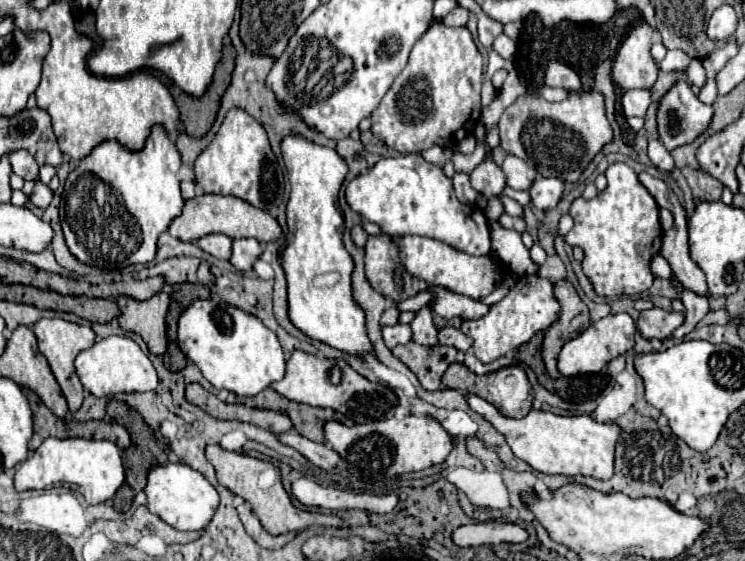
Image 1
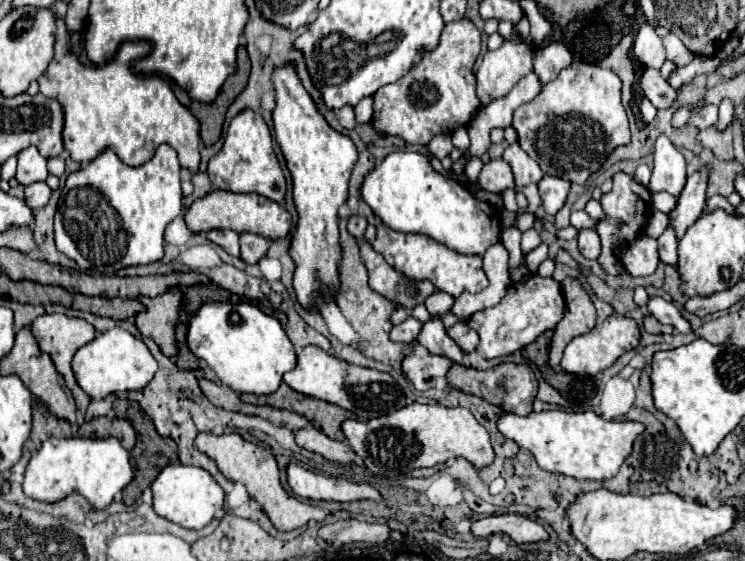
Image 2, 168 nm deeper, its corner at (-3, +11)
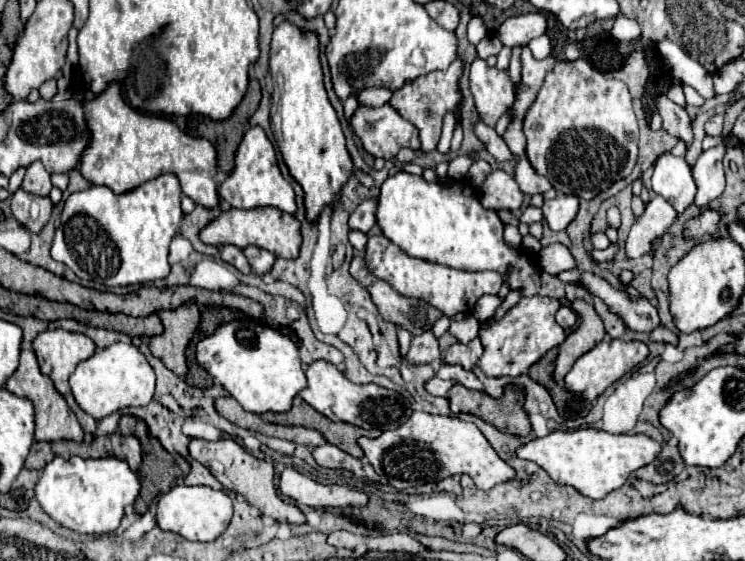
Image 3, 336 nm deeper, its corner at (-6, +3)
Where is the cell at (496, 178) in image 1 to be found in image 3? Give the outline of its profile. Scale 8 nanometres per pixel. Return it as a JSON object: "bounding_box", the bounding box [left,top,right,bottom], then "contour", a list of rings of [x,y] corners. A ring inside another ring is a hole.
{"bounding_box":[481,170,523,210],"contour":[[[495,170],[481,184],[481,204],[487,210],[517,210],[523,204],[523,194],[513,176]]]}

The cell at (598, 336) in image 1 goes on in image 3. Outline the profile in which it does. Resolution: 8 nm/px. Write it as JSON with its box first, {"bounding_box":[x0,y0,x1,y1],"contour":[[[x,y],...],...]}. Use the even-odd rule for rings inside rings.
{"bounding_box":[565,340,649,400],"contour":[[[603,340],[593,350],[583,354],[571,372],[565,376],[565,388],[569,392],[581,394],[587,400],[597,400],[613,382],[623,378],[629,370],[633,370],[637,364],[641,364],[649,356],[649,348],[643,342],[623,342],[623,340]]]}

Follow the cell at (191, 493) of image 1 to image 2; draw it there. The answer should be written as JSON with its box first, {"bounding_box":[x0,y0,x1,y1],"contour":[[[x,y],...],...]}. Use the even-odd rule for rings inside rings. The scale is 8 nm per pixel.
{"bounding_box":[152,462,224,530],"contour":[[[180,462],[168,464],[158,474],[158,478],[152,482],[152,492],[154,492],[154,510],[162,518],[192,530],[204,528],[214,518],[214,514],[222,508],[222,502],[224,502],[224,490],[210,476],[210,472],[206,472],[204,468],[186,466]]]}

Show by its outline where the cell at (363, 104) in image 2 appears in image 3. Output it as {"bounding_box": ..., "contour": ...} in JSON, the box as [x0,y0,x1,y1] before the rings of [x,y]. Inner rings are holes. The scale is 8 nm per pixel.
{"bounding_box":[359,88,391,106],"contour":[[[365,88],[363,92],[359,92],[359,104],[365,106],[383,106],[391,100],[391,90],[389,88]]]}

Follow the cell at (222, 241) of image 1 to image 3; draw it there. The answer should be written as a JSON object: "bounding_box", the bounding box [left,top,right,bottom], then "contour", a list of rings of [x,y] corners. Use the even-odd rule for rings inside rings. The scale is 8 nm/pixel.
{"bounding_box":[221,246,251,274],"contour":[[[221,246],[221,260],[233,264],[241,274],[251,274],[251,266],[243,256],[243,250],[237,246]]]}

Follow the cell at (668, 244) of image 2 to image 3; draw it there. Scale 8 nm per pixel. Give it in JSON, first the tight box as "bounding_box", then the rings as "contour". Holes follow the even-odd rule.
{"bounding_box":[653,154,695,212],"contour":[[[671,154],[659,158],[653,172],[653,192],[663,196],[677,212],[683,212],[693,204],[695,182],[691,176],[691,166],[685,158]]]}

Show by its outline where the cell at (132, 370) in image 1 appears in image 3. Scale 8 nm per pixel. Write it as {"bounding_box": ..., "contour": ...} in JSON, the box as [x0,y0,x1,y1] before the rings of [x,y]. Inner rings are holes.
{"bounding_box":[69,342,155,420],"contour":[[[117,342],[81,362],[71,374],[69,384],[79,408],[83,408],[95,420],[101,420],[129,406],[147,406],[155,390],[155,372],[147,358],[133,344]]]}

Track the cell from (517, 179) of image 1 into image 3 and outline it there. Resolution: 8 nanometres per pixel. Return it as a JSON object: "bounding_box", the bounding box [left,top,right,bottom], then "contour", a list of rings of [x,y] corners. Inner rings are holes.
{"bounding_box":[515,156,551,194],"contour":[[[521,156],[519,162],[517,162],[515,180],[517,180],[517,184],[519,184],[519,188],[521,188],[523,194],[537,194],[537,192],[543,194],[543,192],[551,190],[551,182],[545,176],[539,176],[531,168],[531,164],[529,164],[529,160],[525,156]]]}

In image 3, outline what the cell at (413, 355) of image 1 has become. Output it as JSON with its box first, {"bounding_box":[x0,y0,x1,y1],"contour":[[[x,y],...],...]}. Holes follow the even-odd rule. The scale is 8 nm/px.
{"bounding_box":[425,378,455,396],"contour":[[[431,378],[431,380],[425,384],[425,388],[427,388],[427,392],[429,392],[429,394],[433,394],[433,396],[447,396],[447,392],[451,390],[451,386],[453,386],[453,384],[455,384],[453,380]]]}

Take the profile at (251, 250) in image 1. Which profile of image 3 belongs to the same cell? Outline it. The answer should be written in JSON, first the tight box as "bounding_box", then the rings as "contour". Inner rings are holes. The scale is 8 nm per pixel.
{"bounding_box":[243,246,275,276],"contour":[[[247,246],[243,250],[243,254],[249,260],[249,264],[251,264],[251,268],[257,276],[267,274],[271,270],[271,264],[275,262],[275,256],[269,250],[263,250],[263,248],[257,248],[257,246]]]}

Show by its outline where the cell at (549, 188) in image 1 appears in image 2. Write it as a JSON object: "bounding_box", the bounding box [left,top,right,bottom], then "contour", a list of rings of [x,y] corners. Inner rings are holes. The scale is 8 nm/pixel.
{"bounding_box":[538,174,570,216],"contour":[[[546,174],[546,176],[538,182],[538,190],[540,190],[540,198],[542,198],[542,208],[544,208],[544,212],[550,214],[550,216],[554,216],[554,214],[562,208],[564,200],[566,200],[566,196],[568,196],[570,182]]]}

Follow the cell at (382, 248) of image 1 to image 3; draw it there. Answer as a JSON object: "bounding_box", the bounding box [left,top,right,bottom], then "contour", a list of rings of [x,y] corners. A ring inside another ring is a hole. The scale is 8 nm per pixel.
{"bounding_box":[349,252,443,336],"contour":[[[355,252],[351,266],[349,266],[349,274],[367,288],[367,292],[371,294],[379,314],[383,316],[383,320],[393,322],[405,330],[409,330],[413,336],[419,336],[427,330],[433,328],[435,320],[439,320],[443,314],[429,306],[423,300],[415,300],[415,298],[407,298],[397,294],[387,282],[375,278],[363,262],[363,254]]]}

